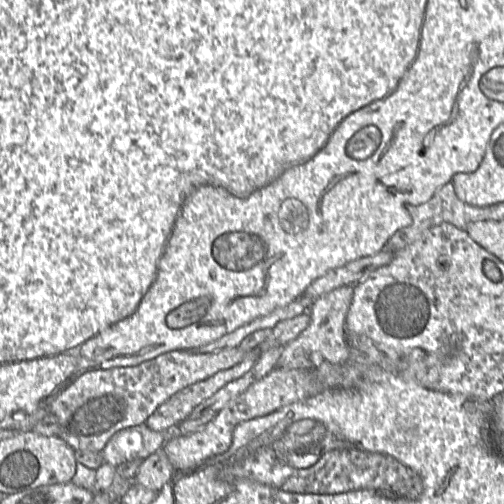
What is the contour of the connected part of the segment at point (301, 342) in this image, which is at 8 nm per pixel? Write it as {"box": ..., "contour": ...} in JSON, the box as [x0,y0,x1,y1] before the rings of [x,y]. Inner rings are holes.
{"box":[277,285,354,369],"contour":[[[345,285],[317,298],[308,309],[310,323],[300,335],[284,346],[277,362],[278,368],[310,369],[322,362],[343,364],[350,358],[350,346],[346,334],[346,316],[353,298],[354,286]]]}

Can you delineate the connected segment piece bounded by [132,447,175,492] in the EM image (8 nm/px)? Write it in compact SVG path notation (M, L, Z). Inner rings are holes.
M161 447L142 461L132 483L159 492L174 475L174 468Z

